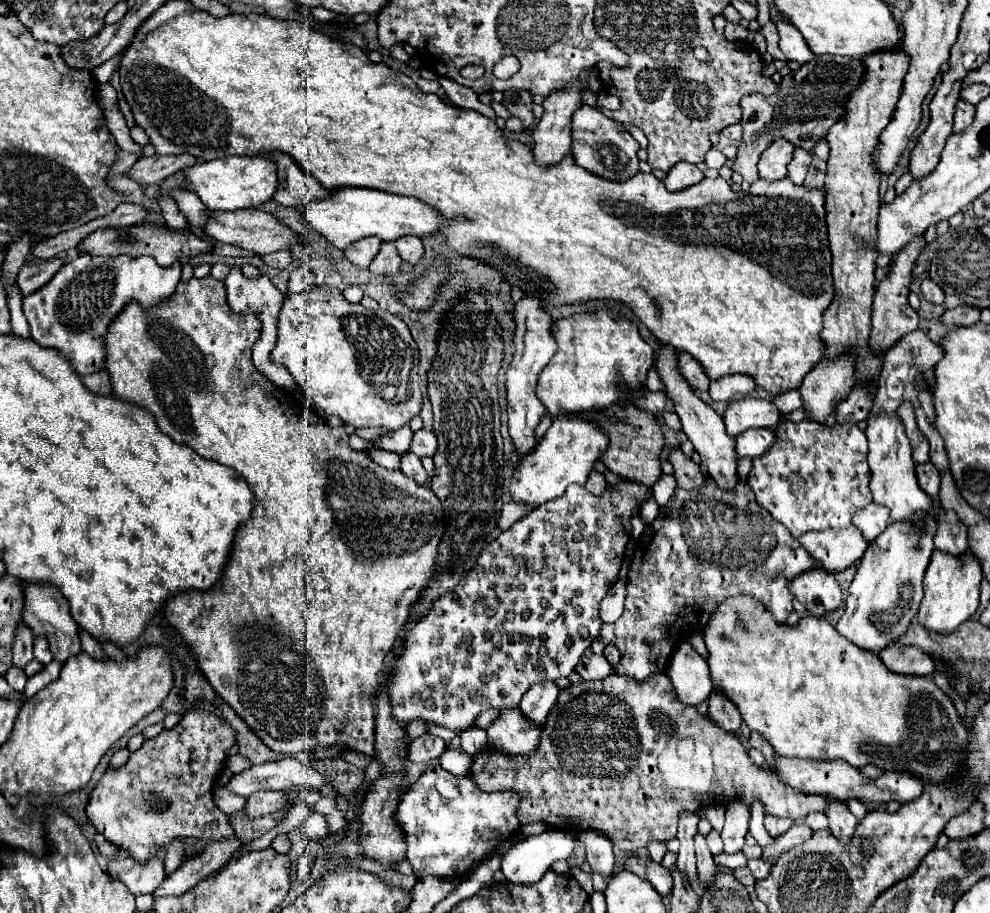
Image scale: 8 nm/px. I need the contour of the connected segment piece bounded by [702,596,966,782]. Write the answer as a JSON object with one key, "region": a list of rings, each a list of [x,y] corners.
{"region":[[[734,596],[734,598],[728,598],[726,602],[722,602],[712,612],[702,634],[704,634],[706,648],[708,648],[706,664],[710,668],[710,680],[714,684],[714,690],[724,694],[740,710],[746,726],[750,730],[762,734],[770,742],[770,746],[774,748],[776,754],[786,756],[786,758],[812,758],[812,760],[836,760],[836,758],[840,758],[840,760],[846,760],[848,764],[852,764],[856,768],[862,768],[864,764],[876,764],[884,770],[910,770],[910,772],[920,774],[924,782],[940,782],[940,780],[944,782],[946,776],[958,768],[960,758],[962,758],[962,746],[964,746],[964,740],[966,740],[966,730],[964,730],[962,722],[958,720],[954,702],[950,700],[950,696],[944,690],[940,690],[934,684],[934,678],[930,678],[930,676],[906,676],[906,674],[890,672],[882,664],[878,654],[850,644],[824,618],[804,616],[804,618],[800,618],[800,622],[796,626],[788,626],[786,622],[778,624],[774,620],[774,616],[770,616],[770,612],[754,596]]]}

